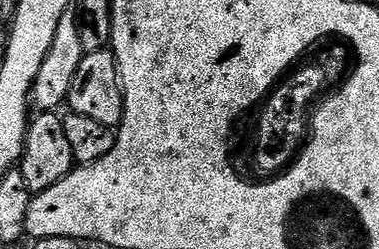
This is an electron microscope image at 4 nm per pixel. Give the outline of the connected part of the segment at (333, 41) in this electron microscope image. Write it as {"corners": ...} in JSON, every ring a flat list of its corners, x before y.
{"corners":[[327,35,294,54,293,66,285,69,273,86,264,89,249,109,238,109,232,115,225,141,231,179,256,189,288,179,309,151,311,125,361,76,360,62,353,45,337,35]]}

